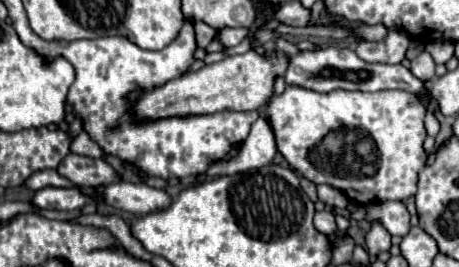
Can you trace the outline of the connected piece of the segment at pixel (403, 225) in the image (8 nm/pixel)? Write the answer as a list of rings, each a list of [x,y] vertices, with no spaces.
[[[381,202],[367,206],[367,220],[379,220],[389,234],[395,236],[405,236],[409,232],[409,218],[409,210],[403,202]]]

